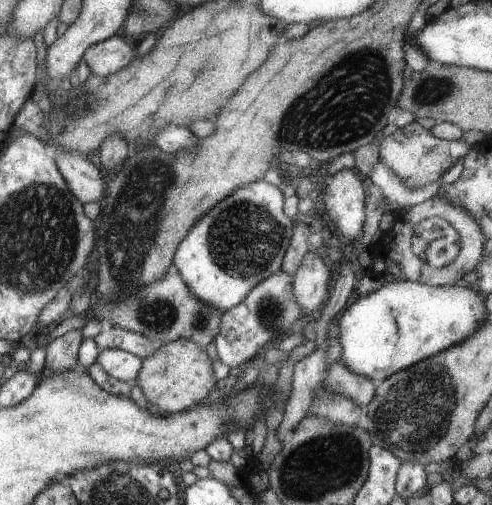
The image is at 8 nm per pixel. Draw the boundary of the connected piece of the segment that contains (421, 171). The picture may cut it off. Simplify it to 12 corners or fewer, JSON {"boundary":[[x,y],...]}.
{"boundary":[[415,119],[381,138],[378,160],[415,189],[468,151]]}

